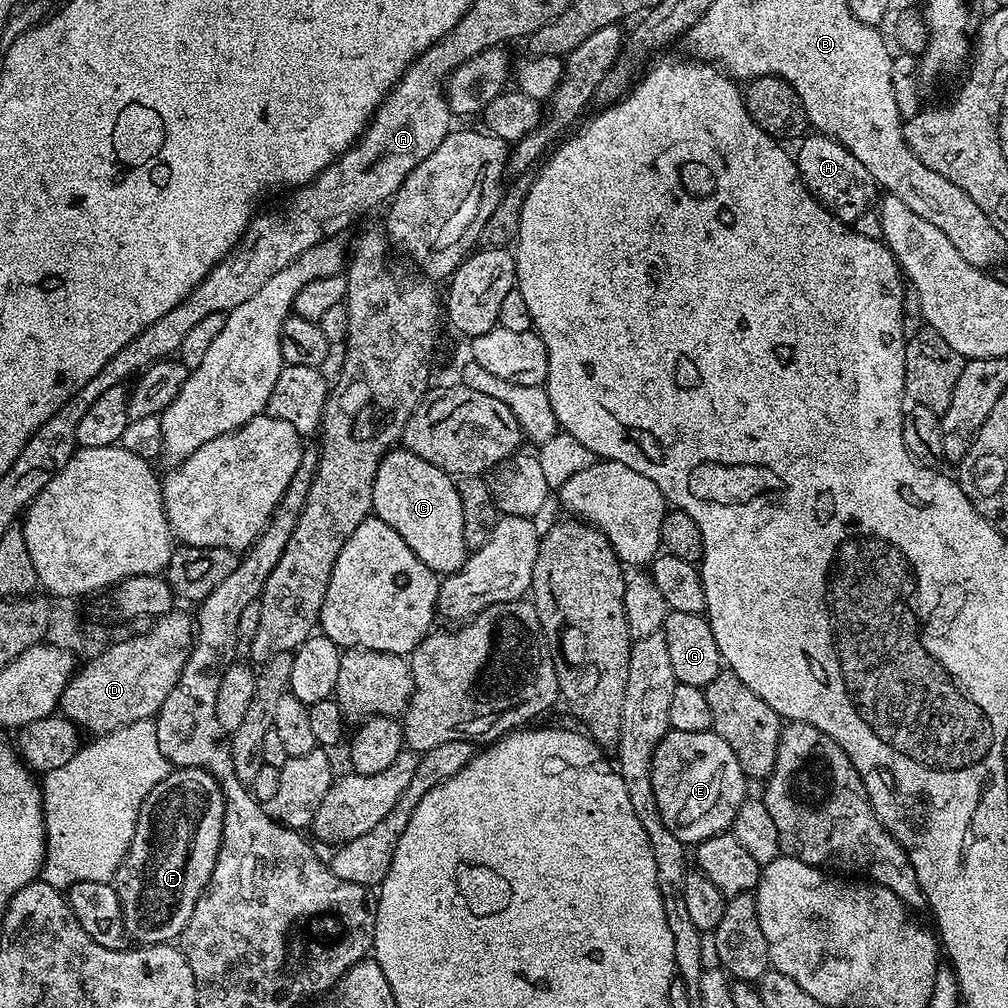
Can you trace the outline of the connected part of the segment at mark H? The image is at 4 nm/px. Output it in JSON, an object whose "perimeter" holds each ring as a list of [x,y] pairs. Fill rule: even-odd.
{"perimeter":[[[808,134],[799,141],[800,149],[795,149],[794,159],[800,172],[802,182],[810,190],[810,194],[830,214],[834,214],[845,222],[856,222],[860,215],[872,204],[872,195],[878,192],[876,179],[842,146],[829,136]],[[801,143],[801,144],[800,144]]]}

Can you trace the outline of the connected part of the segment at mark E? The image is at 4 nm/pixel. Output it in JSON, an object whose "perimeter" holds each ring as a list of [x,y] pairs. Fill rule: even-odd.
{"perimeter":[[[669,730],[652,759],[652,785],[662,822],[686,846],[695,846],[719,832],[729,831],[749,795],[742,766],[717,732],[686,734]]]}

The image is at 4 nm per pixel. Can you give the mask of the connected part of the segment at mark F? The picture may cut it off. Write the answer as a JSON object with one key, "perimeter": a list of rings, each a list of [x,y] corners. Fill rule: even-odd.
{"perimeter":[[[173,767],[168,776],[162,778],[150,794],[146,794],[136,819],[134,838],[114,877],[114,887],[124,915],[124,931],[131,939],[132,936],[136,939],[133,941],[144,946],[166,944],[175,941],[186,922],[190,922],[190,914],[194,914],[194,906],[210,882],[210,874],[218,858],[224,829],[224,801],[223,790],[214,786],[211,772],[204,768]]]}

